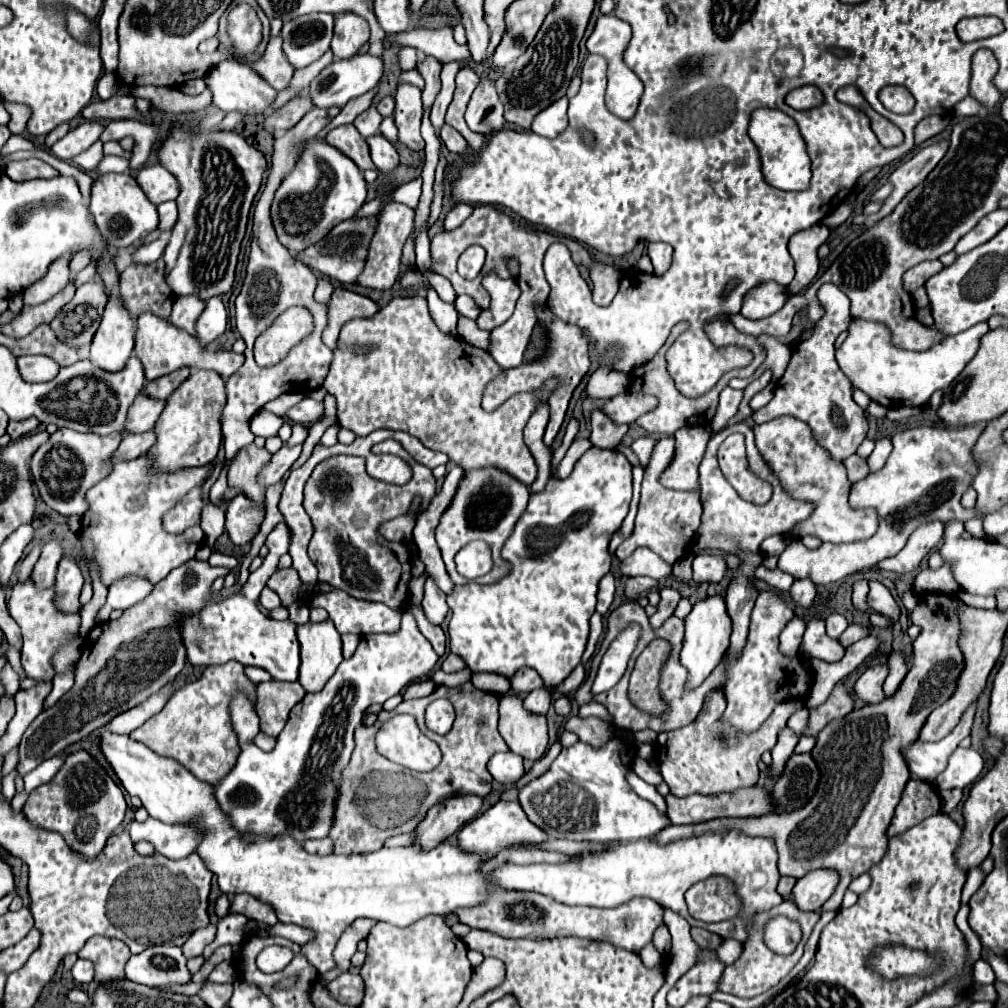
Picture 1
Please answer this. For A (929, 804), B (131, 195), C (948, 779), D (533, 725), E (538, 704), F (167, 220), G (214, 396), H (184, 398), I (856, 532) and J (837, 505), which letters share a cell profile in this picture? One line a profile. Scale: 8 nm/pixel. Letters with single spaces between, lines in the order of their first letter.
A
B
C
D
E
F
G H
I J

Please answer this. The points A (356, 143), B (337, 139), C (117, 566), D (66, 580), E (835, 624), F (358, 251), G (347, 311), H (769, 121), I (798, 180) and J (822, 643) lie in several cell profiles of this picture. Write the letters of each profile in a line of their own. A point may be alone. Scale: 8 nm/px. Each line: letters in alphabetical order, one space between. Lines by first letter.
A B
C
D
E
F
G
H I
J

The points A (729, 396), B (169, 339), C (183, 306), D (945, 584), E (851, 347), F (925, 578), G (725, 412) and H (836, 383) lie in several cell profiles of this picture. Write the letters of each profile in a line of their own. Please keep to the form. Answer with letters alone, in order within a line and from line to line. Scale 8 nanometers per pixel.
A G
B
C
D F
E
H

